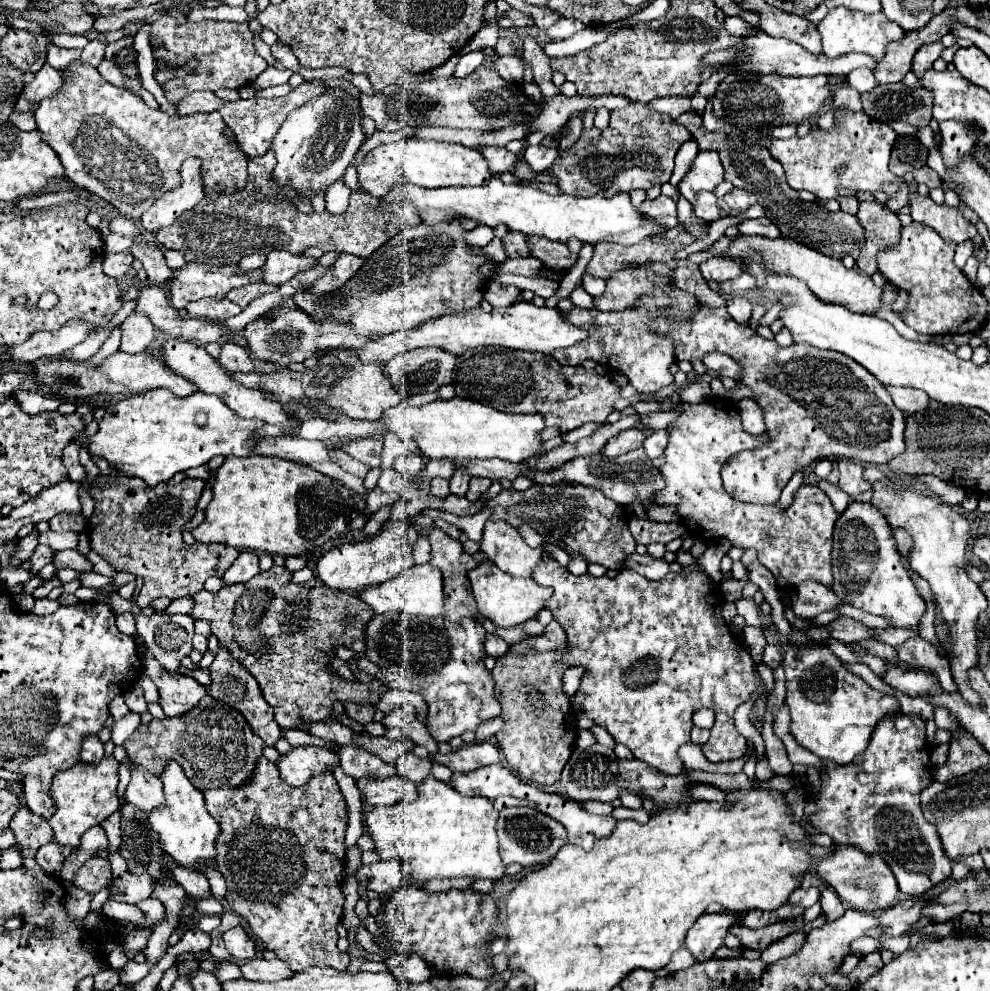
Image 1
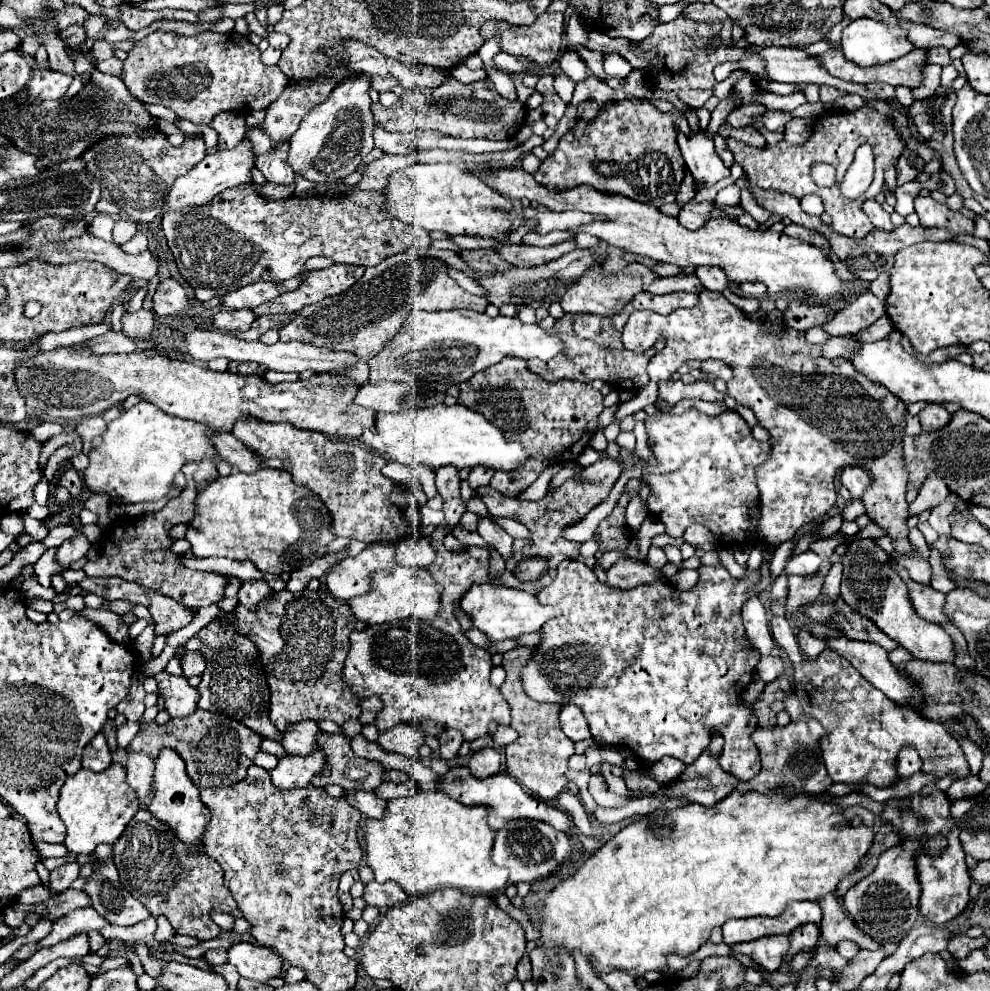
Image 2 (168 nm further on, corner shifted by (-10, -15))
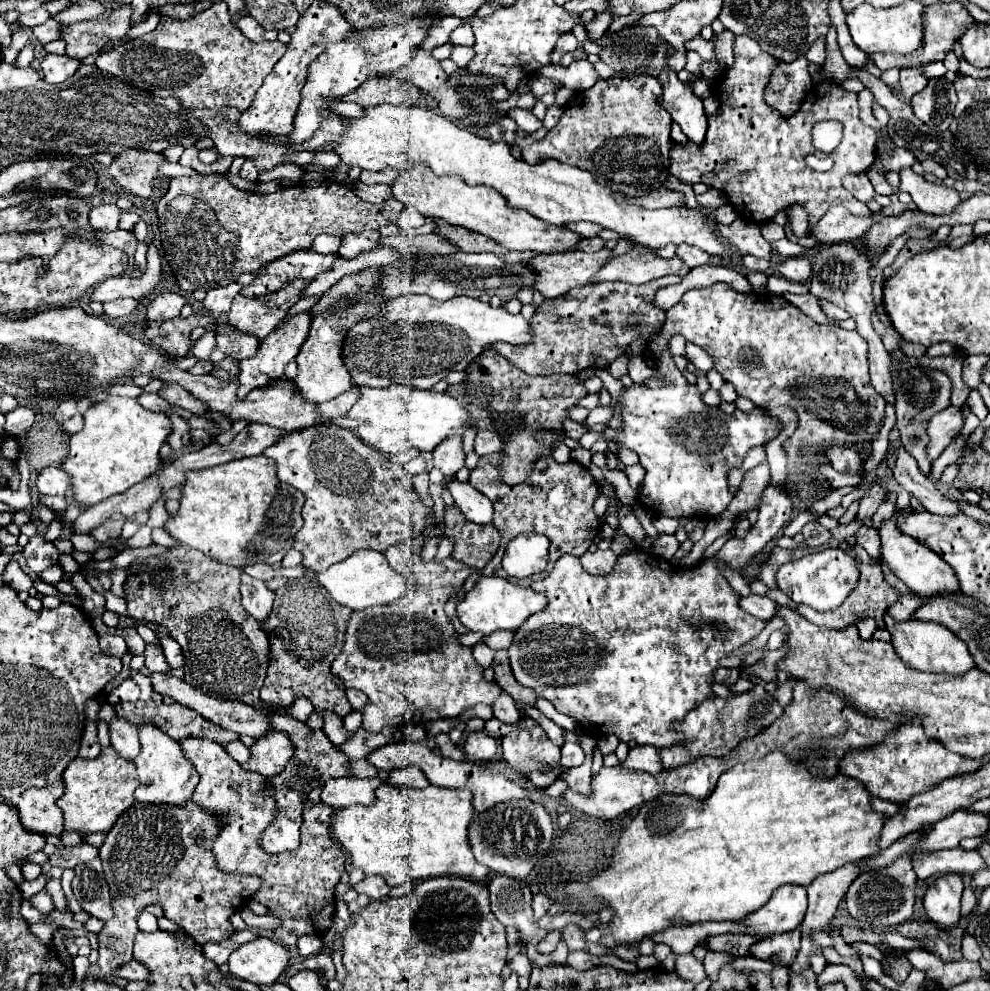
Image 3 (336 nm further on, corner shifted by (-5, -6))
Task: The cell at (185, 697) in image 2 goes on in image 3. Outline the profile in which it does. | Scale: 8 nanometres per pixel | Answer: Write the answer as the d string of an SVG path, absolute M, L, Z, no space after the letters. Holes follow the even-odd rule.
M147 644L145 646L145 666L149 672L159 672L159 674L171 674L171 666L167 664L163 650L159 646Z

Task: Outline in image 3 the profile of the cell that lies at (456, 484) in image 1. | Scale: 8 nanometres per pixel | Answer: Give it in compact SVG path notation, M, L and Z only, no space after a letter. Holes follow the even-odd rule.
M479 430L475 438L475 452L477 456L487 456L499 452L499 446L503 446L503 440L493 430Z

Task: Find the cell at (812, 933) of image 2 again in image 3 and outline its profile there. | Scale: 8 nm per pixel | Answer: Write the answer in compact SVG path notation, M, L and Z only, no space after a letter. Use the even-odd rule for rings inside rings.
M801 928L783 934L773 934L751 946L751 956L789 966L795 960L795 954L799 952L799 942L801 942Z

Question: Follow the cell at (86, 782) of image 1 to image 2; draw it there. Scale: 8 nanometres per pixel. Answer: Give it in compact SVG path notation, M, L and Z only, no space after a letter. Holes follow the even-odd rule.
M112 763L102 773L80 769L76 775L66 779L58 799L58 813L68 829L68 835L64 839L66 849L78 855L90 855L100 843L114 845L138 809L138 795L126 783L126 769L122 765Z

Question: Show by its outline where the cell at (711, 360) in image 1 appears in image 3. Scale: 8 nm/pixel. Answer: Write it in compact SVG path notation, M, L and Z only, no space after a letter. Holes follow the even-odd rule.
M687 344L685 358L689 358L693 362L693 366L697 368L697 372L701 372L701 374L705 374L713 368L713 358L703 348L699 348L695 344Z

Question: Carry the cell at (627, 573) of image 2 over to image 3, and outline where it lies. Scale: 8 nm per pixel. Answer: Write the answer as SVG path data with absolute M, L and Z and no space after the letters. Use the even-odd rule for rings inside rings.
M597 550L597 552L585 552L583 558L581 558L581 564L583 568L589 572L589 574L595 574L595 576L605 576L609 574L615 564L617 564L617 554L613 550Z

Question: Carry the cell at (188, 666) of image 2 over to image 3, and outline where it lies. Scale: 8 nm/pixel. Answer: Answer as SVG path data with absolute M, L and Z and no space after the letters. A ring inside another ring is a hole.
M157 632L157 636L161 638L161 648L163 648L163 654L165 654L167 662L169 662L173 668L183 668L183 664L185 664L185 658L183 658L181 646L179 646L179 644L177 644L173 638L161 636L161 632Z

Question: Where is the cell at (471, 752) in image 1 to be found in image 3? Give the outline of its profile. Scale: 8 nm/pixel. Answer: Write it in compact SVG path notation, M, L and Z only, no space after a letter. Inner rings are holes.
M473 732L465 738L463 752L473 762L489 762L497 754L497 742L485 732Z

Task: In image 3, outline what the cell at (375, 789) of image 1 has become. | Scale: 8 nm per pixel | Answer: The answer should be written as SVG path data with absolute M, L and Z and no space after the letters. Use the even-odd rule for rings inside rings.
M331 778L325 782L321 800L333 808L347 808L353 804L371 804L375 800L375 790L379 788L381 778Z

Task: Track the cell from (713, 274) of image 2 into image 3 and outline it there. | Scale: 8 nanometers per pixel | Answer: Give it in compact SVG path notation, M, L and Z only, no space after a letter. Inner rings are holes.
M679 246L677 256L683 262L687 262L687 266L691 266L691 268L701 266L701 264L709 264L709 258L711 258L707 252L703 252L703 250L695 248L695 246Z

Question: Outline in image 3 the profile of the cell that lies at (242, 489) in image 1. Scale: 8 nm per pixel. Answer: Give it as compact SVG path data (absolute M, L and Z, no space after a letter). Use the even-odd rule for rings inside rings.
M251 456L187 474L183 496L179 500L179 512L175 518L169 518L165 522L165 528L179 544L201 550L203 554L227 562L231 566L243 568L247 564L257 564L257 562L279 564L285 558L285 552L293 548L295 534L303 526L301 510L305 500L307 498L297 488L279 482L275 472L275 462L271 458Z

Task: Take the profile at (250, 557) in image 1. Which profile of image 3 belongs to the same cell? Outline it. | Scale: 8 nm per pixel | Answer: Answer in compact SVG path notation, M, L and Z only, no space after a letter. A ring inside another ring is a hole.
M245 572L241 574L241 596L243 596L243 608L263 624L267 614L273 606L273 592L267 590L267 584L263 580L251 578Z

